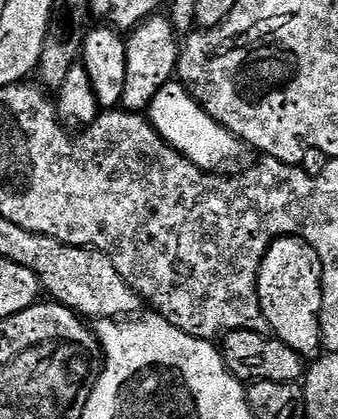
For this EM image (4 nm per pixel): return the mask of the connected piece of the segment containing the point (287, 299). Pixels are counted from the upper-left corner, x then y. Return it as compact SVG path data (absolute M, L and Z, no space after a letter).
M300 236L281 237L271 244L261 259L257 275L257 297L261 312L267 318L272 335L300 354L302 359L314 360L322 353L321 310L322 310L322 259L307 241Z

